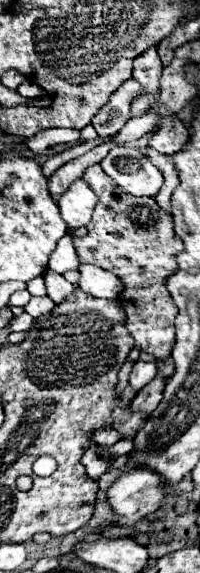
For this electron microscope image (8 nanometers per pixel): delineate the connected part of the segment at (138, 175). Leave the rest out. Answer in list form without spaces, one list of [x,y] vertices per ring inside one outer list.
[[[113,147],[109,155],[101,161],[103,171],[127,193],[131,195],[151,195],[155,197],[163,185],[163,175],[145,157],[127,157],[127,147]]]

